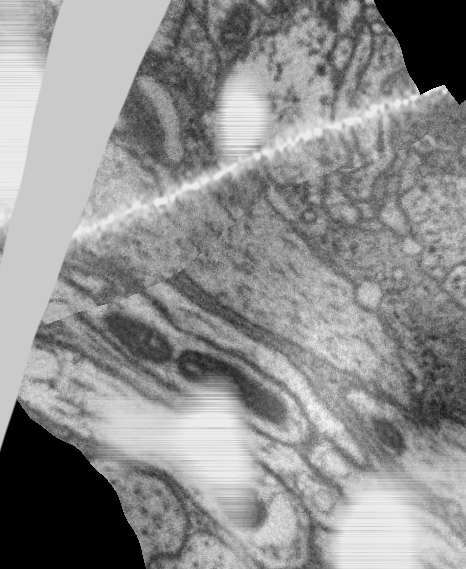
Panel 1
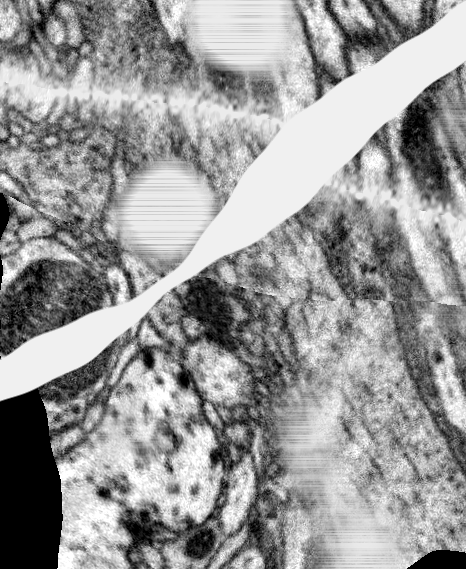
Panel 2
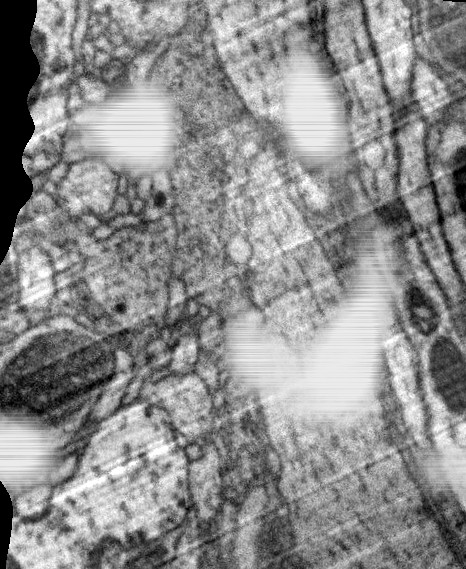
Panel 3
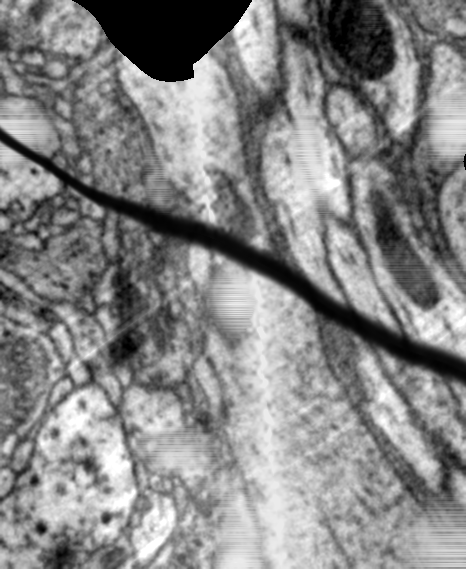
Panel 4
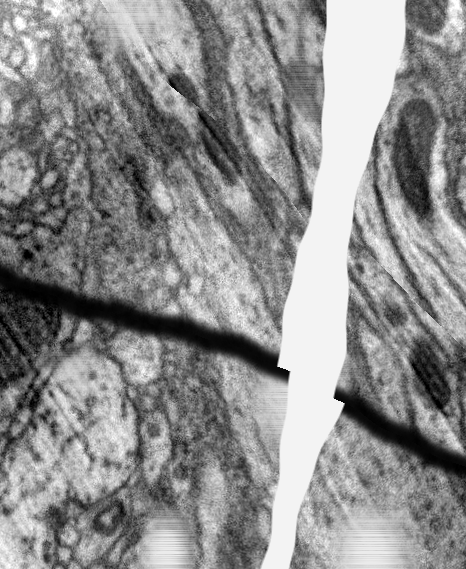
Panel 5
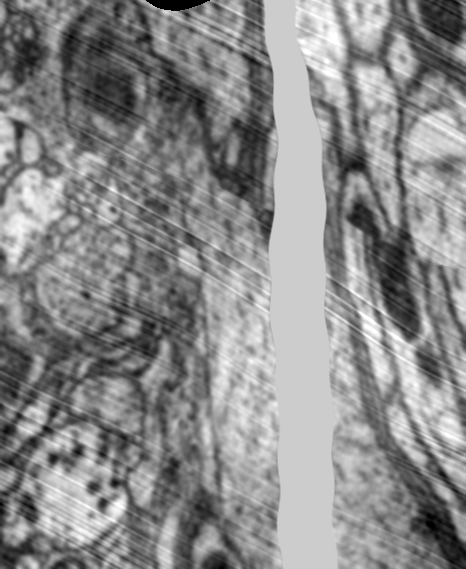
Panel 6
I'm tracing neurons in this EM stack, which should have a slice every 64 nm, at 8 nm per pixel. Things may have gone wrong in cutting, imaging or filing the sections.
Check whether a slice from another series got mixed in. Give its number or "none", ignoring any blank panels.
none

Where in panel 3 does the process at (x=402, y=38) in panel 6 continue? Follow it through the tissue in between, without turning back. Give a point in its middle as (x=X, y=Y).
(x=432, y=99)

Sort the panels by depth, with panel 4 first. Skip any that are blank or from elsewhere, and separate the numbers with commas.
4, 2, 5, 3, 1, 6

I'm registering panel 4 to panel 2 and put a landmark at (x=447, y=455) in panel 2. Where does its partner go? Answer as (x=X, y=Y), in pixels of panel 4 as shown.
(x=375, y=456)

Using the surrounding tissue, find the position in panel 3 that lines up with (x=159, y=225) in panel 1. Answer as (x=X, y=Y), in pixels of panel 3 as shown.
(x=329, y=441)

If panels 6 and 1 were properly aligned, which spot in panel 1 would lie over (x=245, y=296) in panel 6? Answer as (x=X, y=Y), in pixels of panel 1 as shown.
(x=310, y=308)

